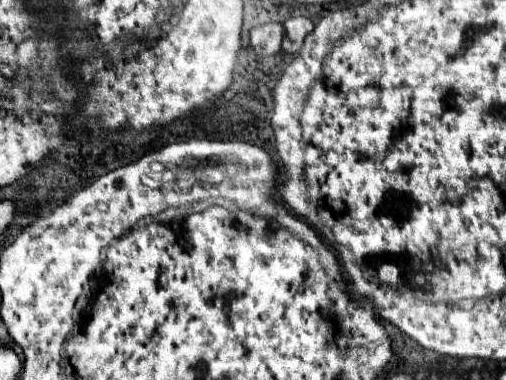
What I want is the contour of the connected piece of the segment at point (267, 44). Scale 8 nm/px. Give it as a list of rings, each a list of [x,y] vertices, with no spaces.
[[[280,23],[258,25],[250,29],[250,47],[262,57],[270,57],[280,51],[282,37],[284,37],[284,27]]]

